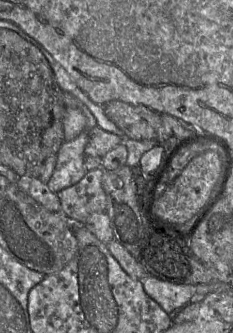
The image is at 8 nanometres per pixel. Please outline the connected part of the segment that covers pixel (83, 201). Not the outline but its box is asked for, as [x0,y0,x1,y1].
[56,167,107,225]

